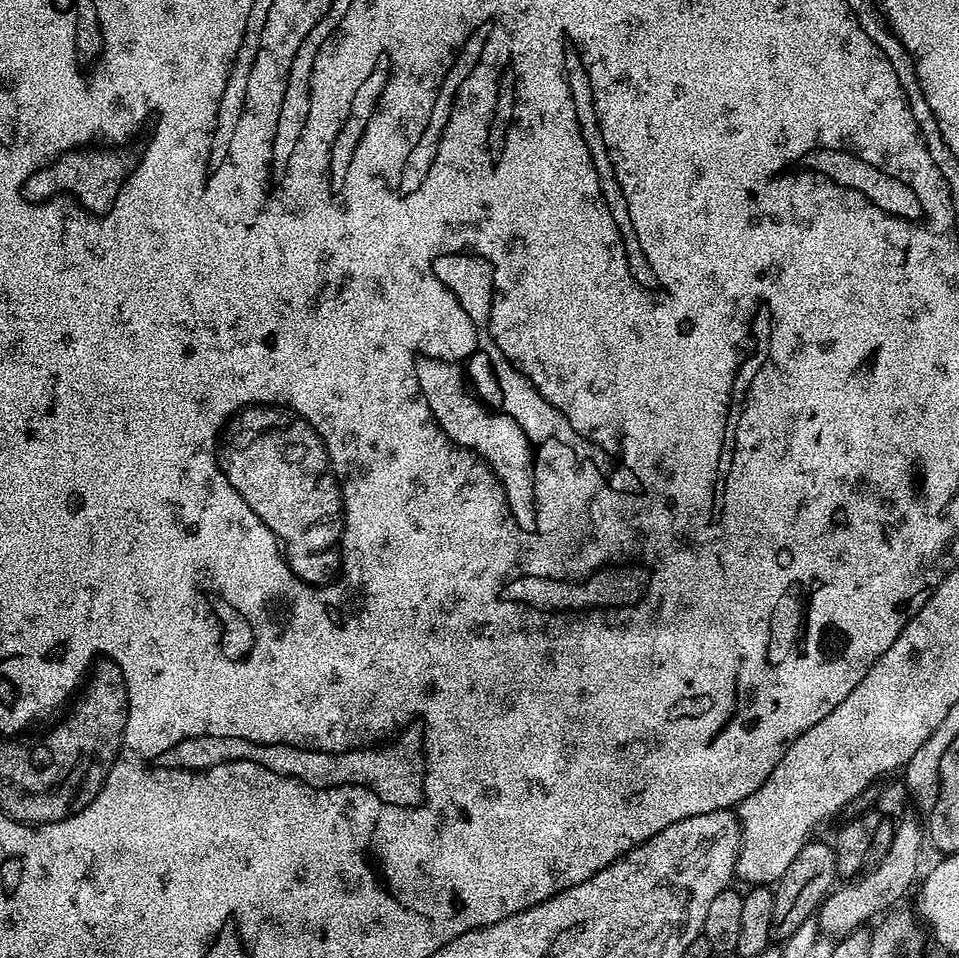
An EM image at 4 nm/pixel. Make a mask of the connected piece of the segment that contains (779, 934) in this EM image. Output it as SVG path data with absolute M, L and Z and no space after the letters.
M813 838L798 850L798 858L790 862L786 874L782 874L774 891L774 918L772 919L772 939L783 942L794 934L802 922L812 918L820 905L833 891L837 883L836 850L831 843L823 844L819 838Z

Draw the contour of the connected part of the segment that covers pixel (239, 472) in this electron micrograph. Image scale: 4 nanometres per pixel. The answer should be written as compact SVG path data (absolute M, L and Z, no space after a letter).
M253 404L241 408L228 421L224 436L224 465L219 469L242 494L242 498L266 522L268 529L286 549L290 570L302 582L323 586L337 579L340 567L340 539L344 533L344 499L340 497L340 481L328 461L324 440L297 412L283 406Z

